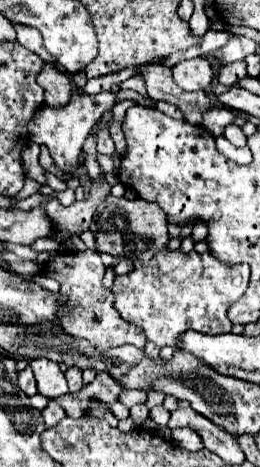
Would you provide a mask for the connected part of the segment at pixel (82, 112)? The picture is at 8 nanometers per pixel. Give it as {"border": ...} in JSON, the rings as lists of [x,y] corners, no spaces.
{"border":[[[73,91],[71,99],[61,107],[41,105],[37,109],[37,113],[33,115],[33,119],[29,121],[29,133],[35,135],[39,145],[45,145],[49,149],[49,153],[51,153],[51,157],[53,157],[53,161],[59,169],[75,173],[77,167],[79,167],[79,153],[83,149],[85,137],[91,133],[93,125],[103,115],[103,111],[113,105],[115,97],[117,97],[115,93],[89,95],[89,93],[83,93],[83,91]]]}

